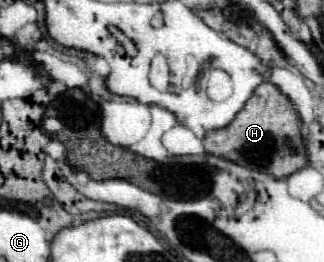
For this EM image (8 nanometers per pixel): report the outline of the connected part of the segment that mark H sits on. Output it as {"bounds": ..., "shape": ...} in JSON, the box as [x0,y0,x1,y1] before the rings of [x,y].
{"bounds":[202,81,308,177],"shape":[[[266,81],[254,91],[246,107],[236,115],[230,125],[226,125],[224,129],[210,131],[202,143],[206,153],[210,155],[230,159],[250,169],[272,173],[274,177],[288,177],[294,171],[306,167],[308,163],[304,139],[300,135],[300,125],[302,121],[294,111],[290,99],[282,95],[274,83]]]}

